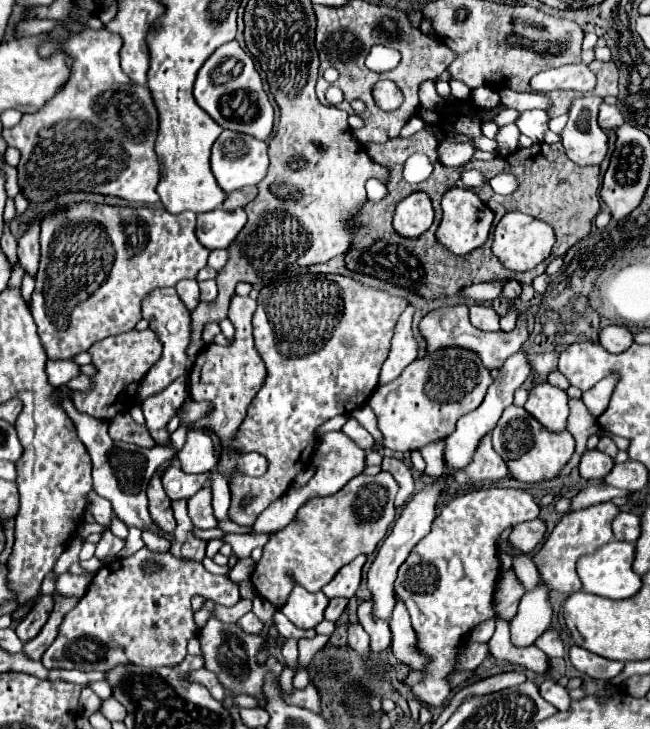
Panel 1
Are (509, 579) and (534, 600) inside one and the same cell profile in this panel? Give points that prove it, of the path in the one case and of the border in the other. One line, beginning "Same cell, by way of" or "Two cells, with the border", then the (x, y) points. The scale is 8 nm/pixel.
Two cells, with the border (509, 622), (512, 621), (512, 619), (516, 616), (520, 599), (525, 595), (525, 592)

